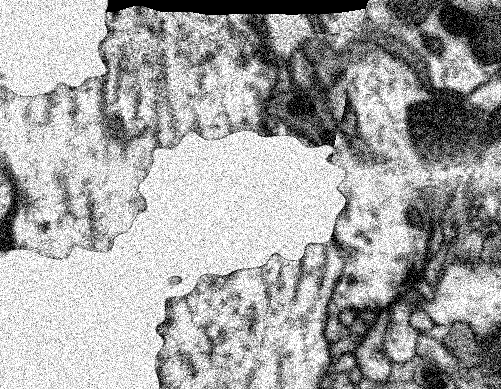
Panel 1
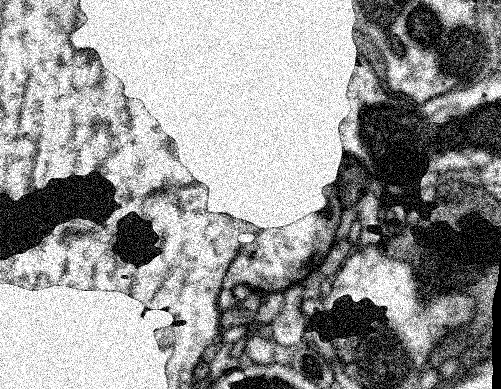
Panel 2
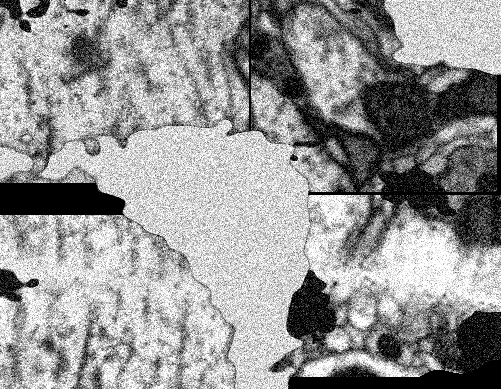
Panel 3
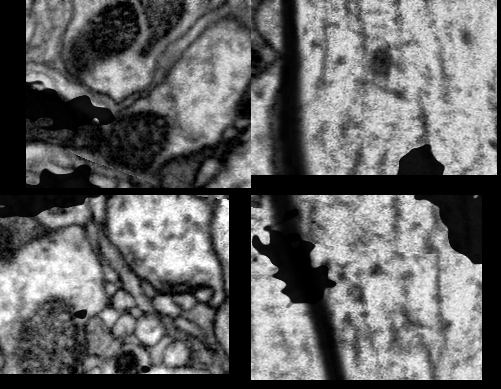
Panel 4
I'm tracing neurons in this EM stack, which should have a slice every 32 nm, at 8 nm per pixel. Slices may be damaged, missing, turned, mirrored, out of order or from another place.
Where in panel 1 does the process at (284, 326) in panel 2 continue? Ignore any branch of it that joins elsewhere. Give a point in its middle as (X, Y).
(401, 342)

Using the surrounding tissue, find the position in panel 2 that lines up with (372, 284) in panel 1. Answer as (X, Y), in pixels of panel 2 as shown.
(271, 263)

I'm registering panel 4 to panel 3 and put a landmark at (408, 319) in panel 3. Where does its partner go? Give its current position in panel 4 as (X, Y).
(104, 337)

